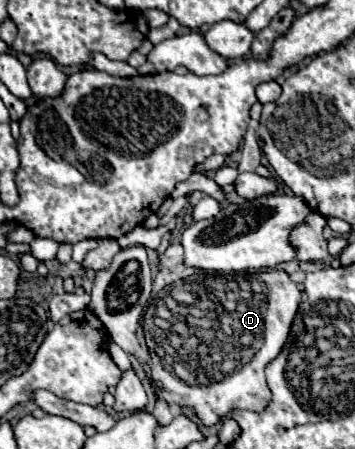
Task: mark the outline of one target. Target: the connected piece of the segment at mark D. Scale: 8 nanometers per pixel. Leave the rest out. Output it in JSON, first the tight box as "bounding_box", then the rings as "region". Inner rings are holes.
{"bounding_box":[144,271,300,425],"region":[[[258,271],[258,273],[196,273],[196,275],[190,275],[186,279],[180,279],[168,287],[164,287],[156,297],[154,301],[150,303],[150,307],[146,309],[144,313],[144,333],[146,333],[146,343],[148,343],[148,349],[150,349],[150,367],[152,367],[152,381],[154,385],[160,389],[160,397],[164,397],[168,403],[178,403],[182,407],[192,407],[198,417],[202,419],[204,425],[216,425],[220,417],[228,415],[232,409],[250,409],[250,411],[262,411],[268,401],[270,401],[270,389],[266,385],[266,379],[264,379],[264,367],[278,357],[278,353],[282,351],[286,339],[288,339],[288,333],[290,333],[290,325],[292,325],[292,319],[298,311],[298,305],[300,305],[300,289],[298,285],[288,277],[286,271]],[[182,311],[188,311],[184,315],[184,321],[180,321],[180,315]],[[200,345],[208,345],[210,349],[198,349]],[[172,371],[180,371],[180,377],[176,377]]]}

